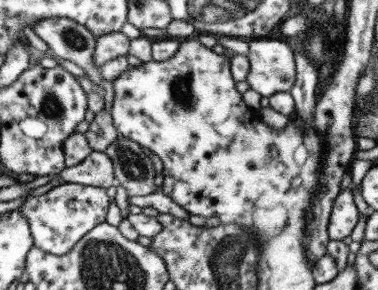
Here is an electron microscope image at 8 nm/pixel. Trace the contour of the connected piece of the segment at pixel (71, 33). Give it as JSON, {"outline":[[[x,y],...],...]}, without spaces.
{"outline":[[[44,18],[30,27],[54,56],[78,65],[91,82],[102,81],[94,65],[95,37],[83,25],[66,18]]]}

